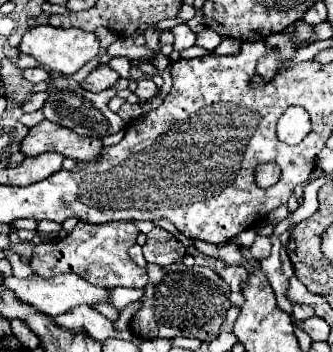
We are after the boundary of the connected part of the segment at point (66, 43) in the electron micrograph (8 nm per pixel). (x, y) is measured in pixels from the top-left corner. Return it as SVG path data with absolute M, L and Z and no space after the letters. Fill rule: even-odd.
M37 25L23 35L19 49L31 57L35 57L41 65L49 67L51 71L59 71L63 75L75 75L87 61L97 57L99 53L99 39L95 33L87 33L81 29L59 29L51 25Z

